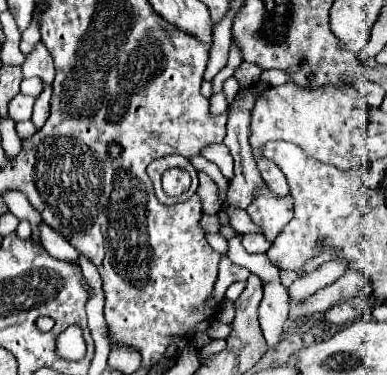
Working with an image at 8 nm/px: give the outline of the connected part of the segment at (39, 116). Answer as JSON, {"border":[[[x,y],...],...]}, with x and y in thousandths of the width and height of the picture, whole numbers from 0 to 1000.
{"border":[[[116,229],[111,245],[96,256],[90,267],[90,283],[85,283],[85,331],[101,341],[111,336],[111,325],[121,320],[121,304],[127,304],[127,267],[132,267],[132,229]]]}

